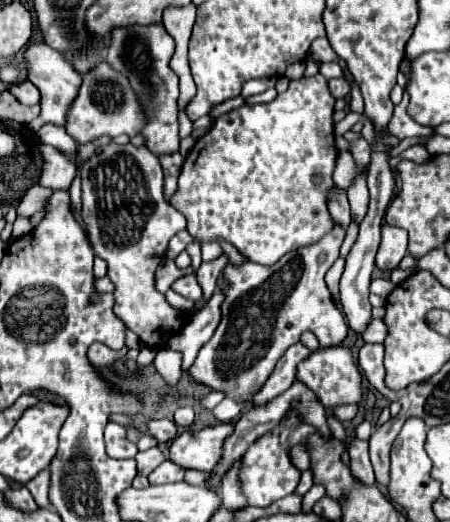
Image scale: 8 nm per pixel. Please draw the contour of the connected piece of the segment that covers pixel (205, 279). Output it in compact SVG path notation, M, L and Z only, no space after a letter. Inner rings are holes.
M224 254L214 262L202 262L202 266L198 268L198 274L196 274L200 288L204 288L204 300L200 300L200 302L210 300L210 296L214 294L214 288L216 288L216 280L226 264L228 264L228 260Z

